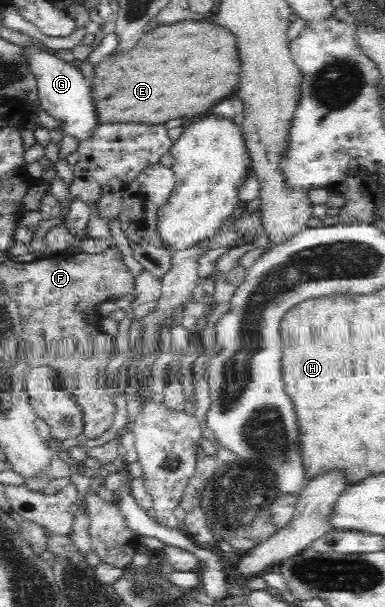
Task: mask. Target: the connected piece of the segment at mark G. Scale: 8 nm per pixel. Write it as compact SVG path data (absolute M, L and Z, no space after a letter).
M26 46L21 50L24 52L25 60L28 60L28 71L36 78L37 102L40 102L40 106L60 122L63 134L75 136L79 141L88 138L92 130L99 128L90 96L91 83L87 82L74 63L64 62L38 46Z

